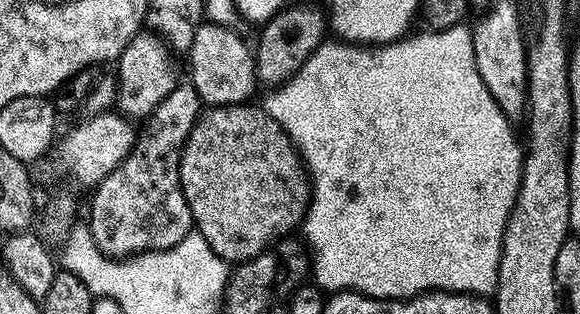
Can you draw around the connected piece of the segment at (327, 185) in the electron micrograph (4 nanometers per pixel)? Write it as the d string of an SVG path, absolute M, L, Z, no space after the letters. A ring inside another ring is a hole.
M461 24L438 32L422 30L422 33L414 35L407 35L392 44L327 43L316 49L305 66L285 84L273 89L264 101L267 114L276 118L276 122L280 122L282 129L290 135L290 141L298 149L310 177L310 209L300 225L300 232L312 257L313 283L330 294L347 291L379 298L409 298L432 291L490 294L498 286L498 260L502 257L506 223L522 181L523 145L518 145L510 129L513 128L511 121L496 106L476 70L471 29Z

